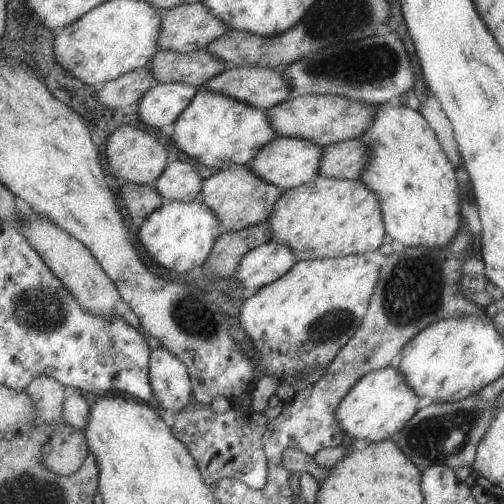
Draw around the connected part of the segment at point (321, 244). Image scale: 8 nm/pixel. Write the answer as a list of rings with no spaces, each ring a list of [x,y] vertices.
[[[317,174],[309,182],[299,188],[283,191],[268,222],[273,229],[271,241],[283,244],[295,250],[298,261],[325,260],[330,258],[345,258],[352,254],[367,254],[383,252],[383,239],[388,234],[383,209],[379,196],[374,190],[367,188],[361,179],[349,180],[335,177],[326,177]]]

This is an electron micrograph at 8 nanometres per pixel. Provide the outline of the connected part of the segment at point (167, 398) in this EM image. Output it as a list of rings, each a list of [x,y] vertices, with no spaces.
[[[162,346],[152,350],[150,381],[160,410],[181,412],[194,396],[190,369],[179,356]]]

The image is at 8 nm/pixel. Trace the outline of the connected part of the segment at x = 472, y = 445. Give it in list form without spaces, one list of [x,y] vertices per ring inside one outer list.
[[[479,394],[474,395],[455,402],[425,402],[393,440],[421,470],[435,464],[447,464],[455,470],[472,467],[478,455],[479,444],[482,444],[499,412],[497,397],[487,401]]]

